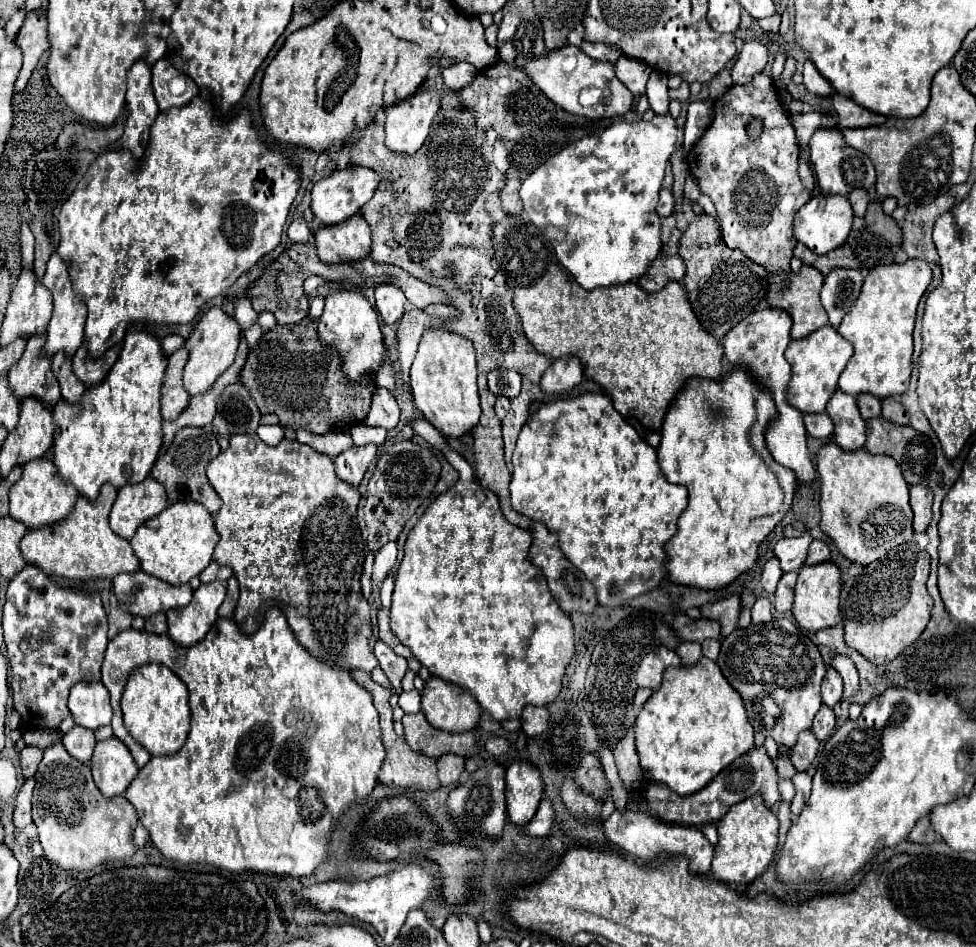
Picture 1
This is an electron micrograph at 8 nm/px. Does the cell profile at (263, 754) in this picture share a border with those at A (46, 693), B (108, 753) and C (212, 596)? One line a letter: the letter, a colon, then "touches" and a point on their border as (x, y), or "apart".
A: touches (103, 659)
B: touches (131, 781)
C: touches (191, 644)

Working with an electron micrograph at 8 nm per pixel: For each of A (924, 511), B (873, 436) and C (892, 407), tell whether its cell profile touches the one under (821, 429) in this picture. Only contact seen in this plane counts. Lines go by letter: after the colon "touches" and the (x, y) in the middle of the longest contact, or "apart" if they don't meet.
A: apart
B: apart
C: apart

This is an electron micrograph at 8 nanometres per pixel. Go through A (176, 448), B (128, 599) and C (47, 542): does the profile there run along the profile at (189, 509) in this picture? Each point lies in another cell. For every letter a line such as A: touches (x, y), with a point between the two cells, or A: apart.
A: touches (197, 502)
B: touches (161, 579)
C: touches (133, 553)

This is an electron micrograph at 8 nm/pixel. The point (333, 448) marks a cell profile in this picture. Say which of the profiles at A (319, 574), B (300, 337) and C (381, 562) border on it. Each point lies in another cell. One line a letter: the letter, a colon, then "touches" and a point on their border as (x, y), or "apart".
A: touches (315, 449)
B: touches (318, 433)
C: apart

